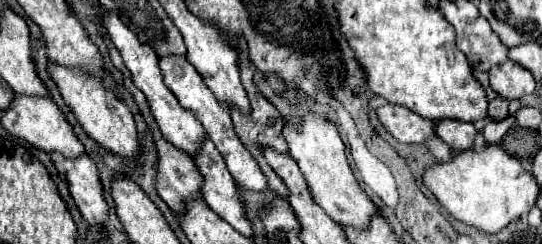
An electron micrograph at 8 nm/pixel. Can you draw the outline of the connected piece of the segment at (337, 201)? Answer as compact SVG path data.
M309 116L301 124L287 124L283 128L283 136L289 144L289 152L299 164L303 176L307 178L309 190L315 202L341 226L349 228L369 228L373 216L381 216L381 208L367 196L367 192L359 186L349 160L345 156L345 144L337 132L337 128L327 118Z

